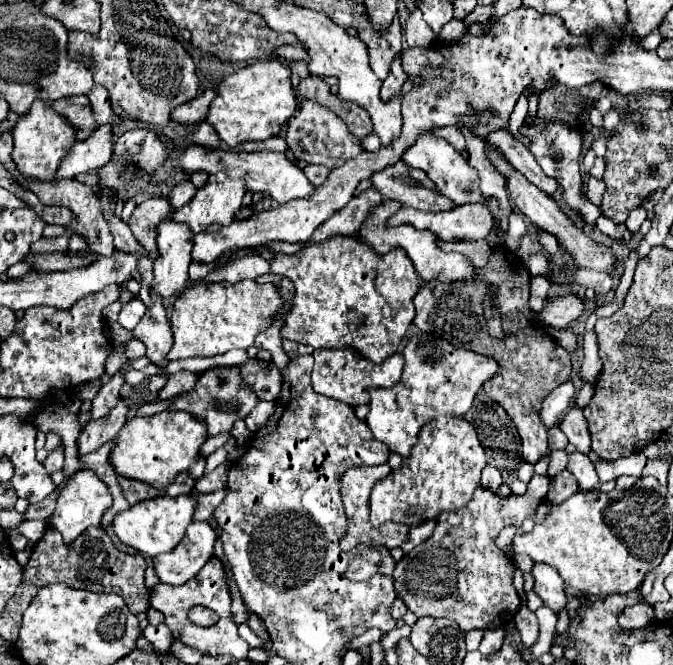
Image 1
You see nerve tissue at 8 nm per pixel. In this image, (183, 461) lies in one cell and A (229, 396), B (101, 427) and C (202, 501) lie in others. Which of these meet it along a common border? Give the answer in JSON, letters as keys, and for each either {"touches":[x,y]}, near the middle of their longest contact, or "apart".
{"A":{"touches":[193,416]},"B":{"touches":[119,429]},"C":"apart"}

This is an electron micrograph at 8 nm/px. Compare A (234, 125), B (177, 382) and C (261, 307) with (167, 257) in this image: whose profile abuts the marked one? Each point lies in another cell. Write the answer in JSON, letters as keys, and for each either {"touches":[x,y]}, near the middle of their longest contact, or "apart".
{"A":"apart","B":"apart","C":{"touches":[181,291]}}

